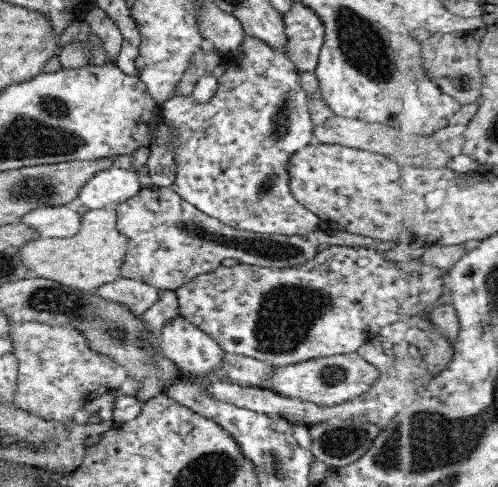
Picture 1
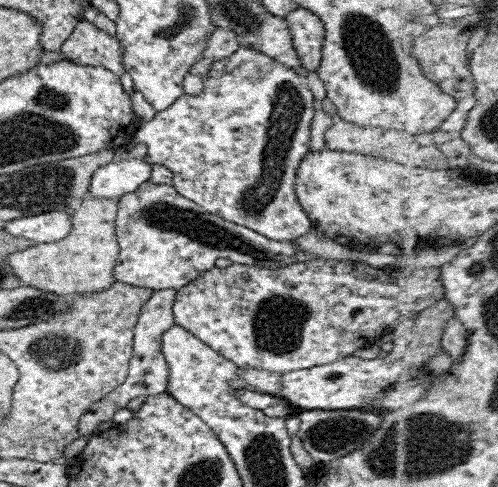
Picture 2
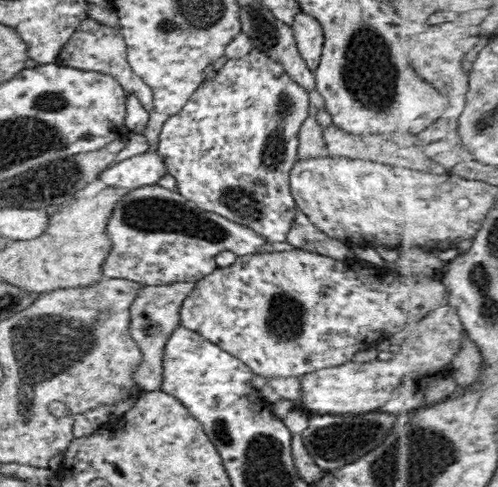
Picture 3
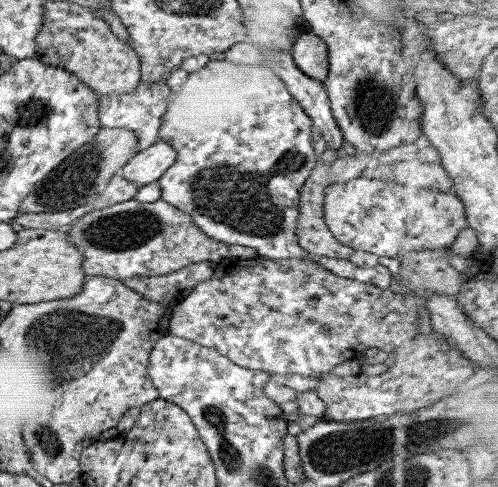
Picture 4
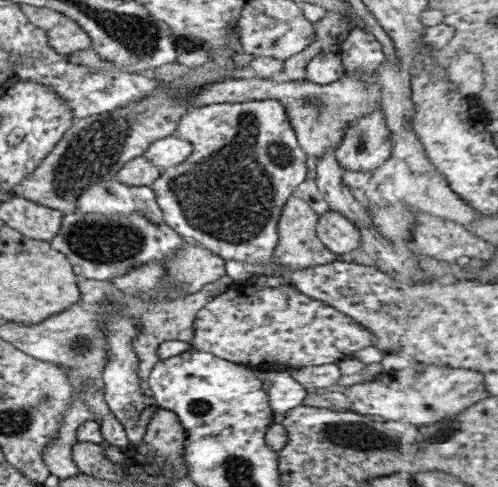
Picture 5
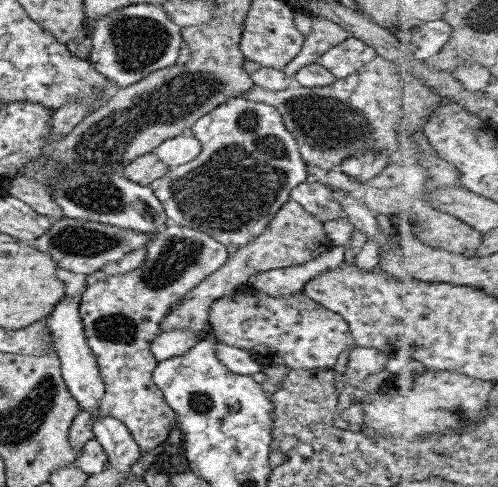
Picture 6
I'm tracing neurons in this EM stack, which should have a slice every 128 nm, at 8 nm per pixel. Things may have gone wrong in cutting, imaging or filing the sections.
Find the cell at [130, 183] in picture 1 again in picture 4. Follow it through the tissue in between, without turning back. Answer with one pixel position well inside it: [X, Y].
[147, 166]

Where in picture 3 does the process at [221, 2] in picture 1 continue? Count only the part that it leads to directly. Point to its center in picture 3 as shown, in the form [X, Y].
[266, 33]

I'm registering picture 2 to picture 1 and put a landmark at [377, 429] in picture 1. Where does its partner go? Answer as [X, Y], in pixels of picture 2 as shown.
[372, 424]

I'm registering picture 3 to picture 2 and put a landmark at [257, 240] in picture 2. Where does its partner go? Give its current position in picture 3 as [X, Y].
[256, 233]

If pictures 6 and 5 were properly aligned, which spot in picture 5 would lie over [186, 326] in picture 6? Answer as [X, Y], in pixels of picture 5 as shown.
[182, 335]

